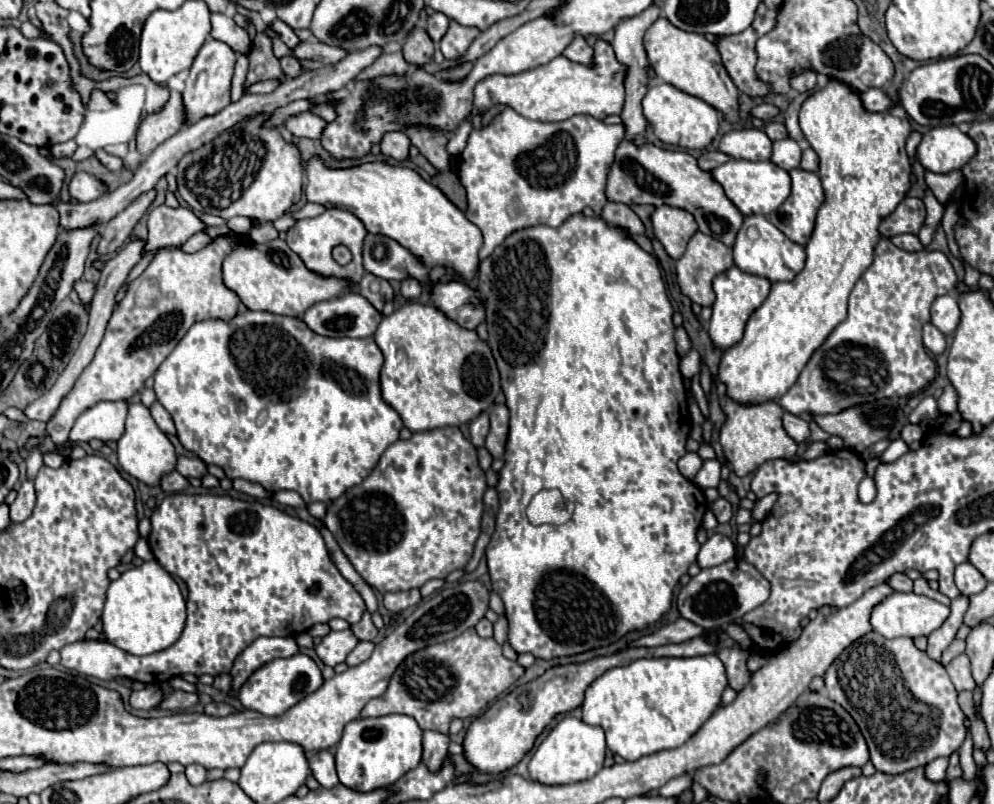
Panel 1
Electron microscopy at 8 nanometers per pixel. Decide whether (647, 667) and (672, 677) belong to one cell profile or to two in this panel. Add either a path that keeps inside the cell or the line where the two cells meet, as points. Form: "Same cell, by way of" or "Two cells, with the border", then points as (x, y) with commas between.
Same cell, by way of (661, 670)

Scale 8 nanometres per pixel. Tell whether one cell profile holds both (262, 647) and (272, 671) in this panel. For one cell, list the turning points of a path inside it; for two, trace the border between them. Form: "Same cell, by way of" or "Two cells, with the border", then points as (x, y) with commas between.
Two cells, with the border (237, 697), (239, 688), (257, 668), (260, 668), (267, 662), (271, 662), (271, 660), (292, 658), (295, 654), (300, 653)

